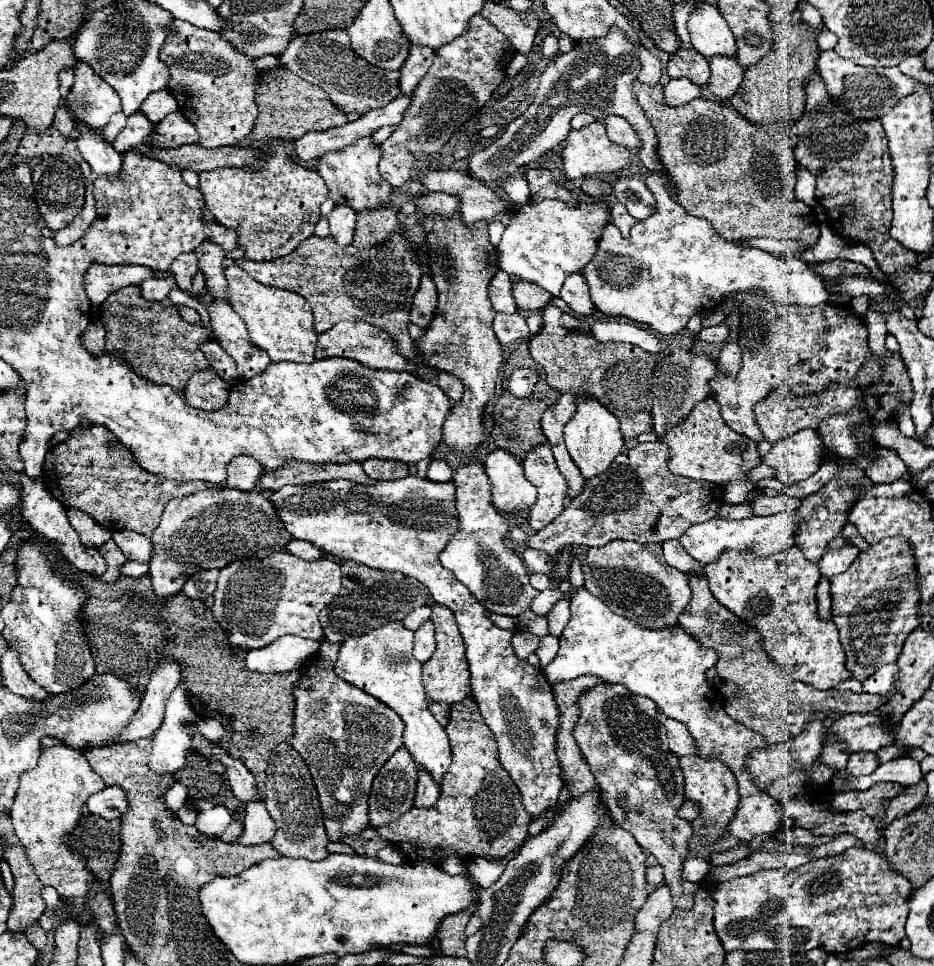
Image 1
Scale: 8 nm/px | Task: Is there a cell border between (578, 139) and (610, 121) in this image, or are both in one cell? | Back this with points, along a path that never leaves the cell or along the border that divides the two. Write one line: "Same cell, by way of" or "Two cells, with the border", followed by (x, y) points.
Two cells, with the border (603, 120), (610, 140), (634, 153)

